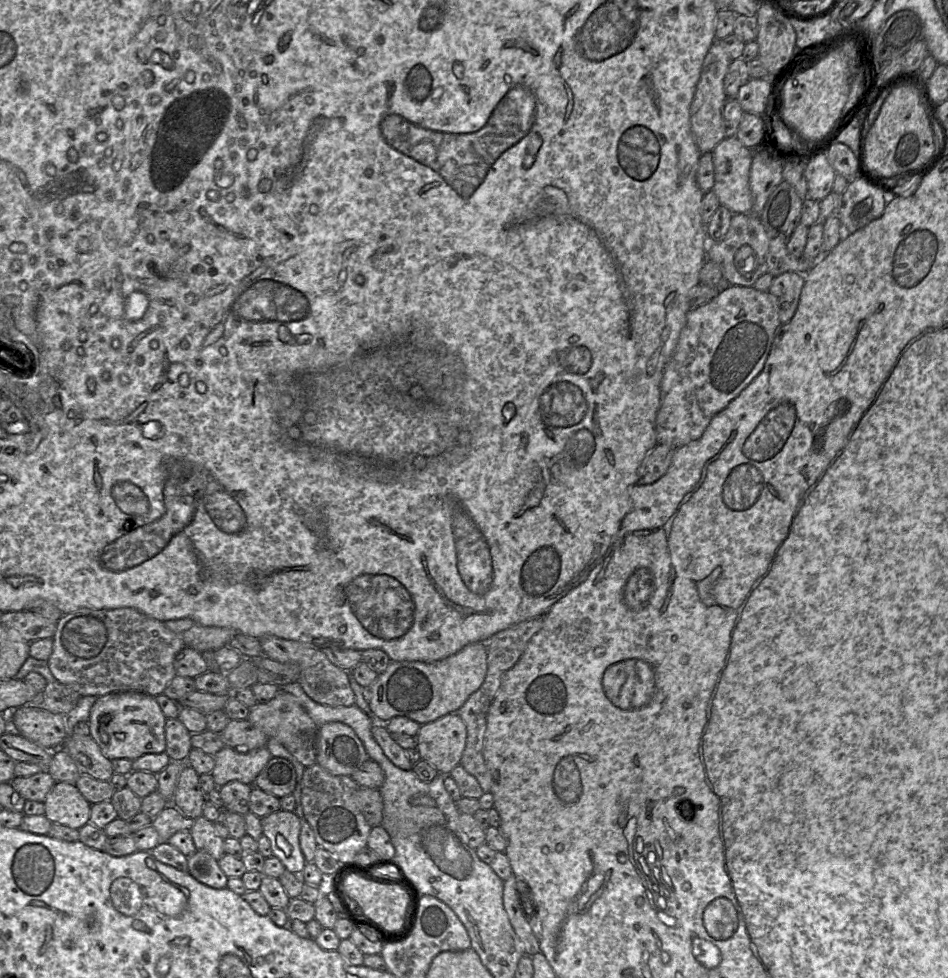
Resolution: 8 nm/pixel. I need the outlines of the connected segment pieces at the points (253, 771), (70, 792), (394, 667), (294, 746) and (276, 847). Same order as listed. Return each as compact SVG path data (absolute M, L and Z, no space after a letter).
M225 746L214 755L211 775L216 787L222 787L231 781L253 786L271 758L266 746L251 751L238 751Z
M57 782L45 801L45 816L53 824L79 830L90 821L91 804L75 784Z
M474 642L474 643L468 644L465 647L463 647L461 650L459 650L457 653L443 660L439 660L435 662L391 661L387 669L383 673L378 674L377 678L373 681L373 683L366 688L367 701L369 703L370 710L382 722L388 722L393 717L403 716L417 722L420 725L423 725L429 722L433 722L447 714L457 713L457 711L462 707L462 705L466 702L469 696L475 691L477 691L479 687L482 685L485 679L486 673L487 673L487 648L483 642Z
M280 688L276 696L269 702L256 703L249 708L247 720L262 730L268 739L275 739L283 745L304 767L316 763L319 726L293 694Z
M281 809L261 818L262 834L270 841L273 855L282 862L286 870L299 876L306 865L300 848L300 825L300 819L294 812Z

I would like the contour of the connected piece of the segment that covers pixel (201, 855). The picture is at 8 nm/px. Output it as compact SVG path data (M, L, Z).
M196 850L188 858L188 873L200 883L214 889L227 887L228 878L218 861L204 851Z

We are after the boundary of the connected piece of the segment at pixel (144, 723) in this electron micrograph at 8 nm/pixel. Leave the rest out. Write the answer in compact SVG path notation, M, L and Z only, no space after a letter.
M113 692L97 697L90 710L90 735L110 760L135 759L166 749L166 716L153 696L140 692Z

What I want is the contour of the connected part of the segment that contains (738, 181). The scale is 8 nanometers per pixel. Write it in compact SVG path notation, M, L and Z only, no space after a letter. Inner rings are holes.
M736 136L726 137L712 150L714 186L720 205L733 214L752 211L753 196L749 177L753 150L745 147Z

